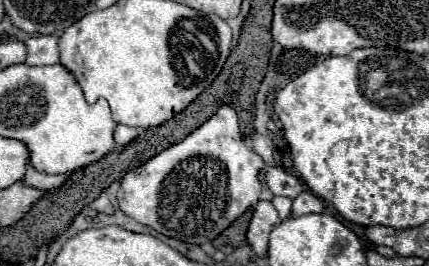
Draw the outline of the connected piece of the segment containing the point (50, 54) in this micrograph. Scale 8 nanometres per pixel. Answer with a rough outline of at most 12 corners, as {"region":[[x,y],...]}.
{"region":[[57,35],[25,41],[25,65],[59,63]]}

